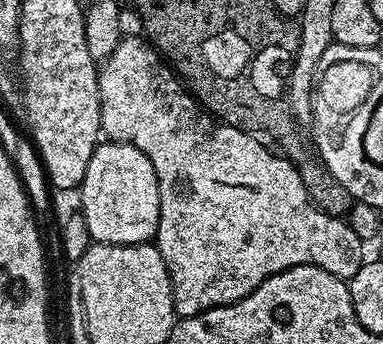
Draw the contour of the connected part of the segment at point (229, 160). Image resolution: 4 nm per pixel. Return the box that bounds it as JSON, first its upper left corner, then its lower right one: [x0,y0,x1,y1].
[97,36,363,317]

